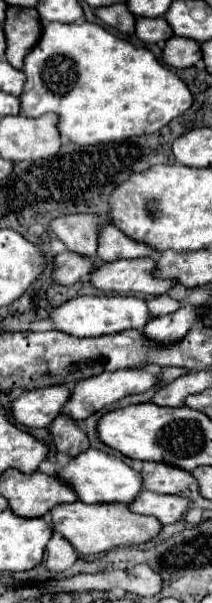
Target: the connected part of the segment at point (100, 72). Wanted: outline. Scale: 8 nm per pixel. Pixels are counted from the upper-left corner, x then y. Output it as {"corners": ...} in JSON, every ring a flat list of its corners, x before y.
{"corners":[[51,22,47,24,35,48,25,56,23,72,27,76,27,82,21,94,21,98,25,100,21,114,27,118,37,118,45,112,55,112,59,116,57,120,59,134,65,140,79,144,79,146,121,142,131,136,159,132,173,118,181,116,193,102,187,86,165,64,157,62,151,50,135,48,127,40,113,36,103,26,91,24,91,22,83,22,83,24]]}

